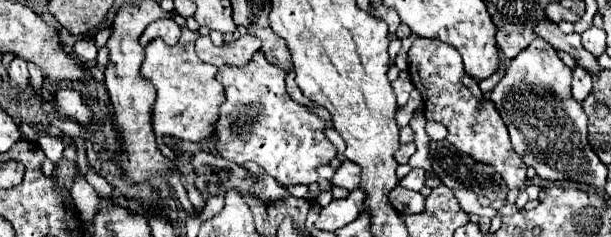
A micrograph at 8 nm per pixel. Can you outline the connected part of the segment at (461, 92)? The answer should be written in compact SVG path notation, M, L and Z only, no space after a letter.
M418 38L408 50L408 62L408 74L414 86L420 90L426 106L426 120L444 124L448 128L446 140L450 140L450 144L454 144L458 150L470 152L474 160L482 160L484 164L494 166L502 174L510 190L524 188L526 166L522 164L522 160L518 160L518 156L514 156L506 126L498 116L498 110L494 108L494 104L490 104L490 100L482 98L478 84L470 80L470 76L466 76L458 50L438 40Z

